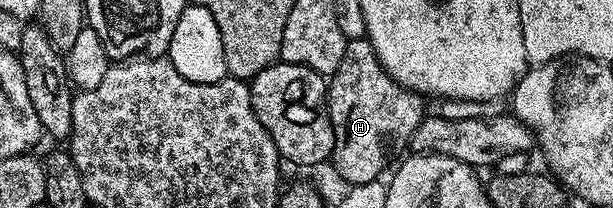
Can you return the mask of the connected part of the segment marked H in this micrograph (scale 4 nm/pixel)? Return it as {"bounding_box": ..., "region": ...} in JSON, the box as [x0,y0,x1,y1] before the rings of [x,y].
{"bounding_box":[328,38,428,186],"region":[[[369,38],[349,39],[344,48],[344,60],[340,68],[328,78],[328,105],[334,129],[334,170],[350,186],[377,182],[383,177],[382,165],[386,162],[386,142],[390,146],[406,146],[416,128],[427,117],[428,110],[422,107],[423,95],[407,90],[380,64]]]}

